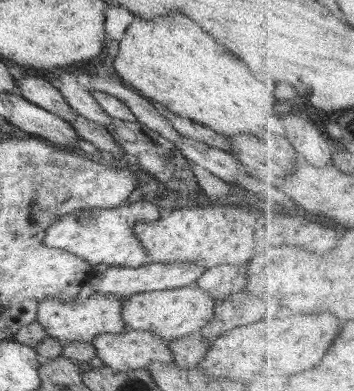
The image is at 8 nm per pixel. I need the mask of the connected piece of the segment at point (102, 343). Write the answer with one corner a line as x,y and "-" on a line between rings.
128,330
120,334
101,333
91,342
96,348
96,356
102,359
105,366
122,372
147,369
149,364
155,361
167,364
174,360
174,354
168,348
168,341
152,331

